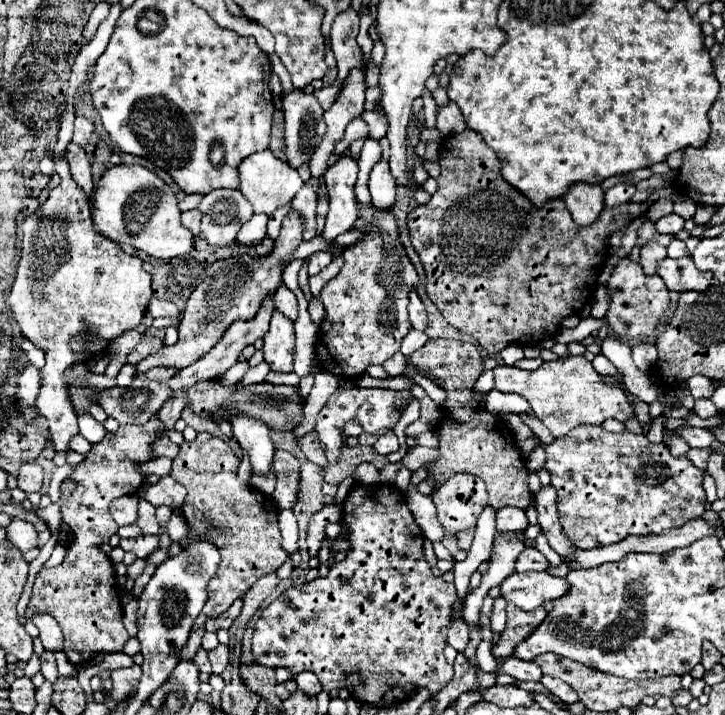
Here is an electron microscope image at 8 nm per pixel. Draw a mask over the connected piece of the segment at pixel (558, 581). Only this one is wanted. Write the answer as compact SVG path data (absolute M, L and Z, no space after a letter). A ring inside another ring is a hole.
M544 571L514 573L500 583L500 597L524 611L540 607L544 601L554 601L566 593L566 579L552 577Z

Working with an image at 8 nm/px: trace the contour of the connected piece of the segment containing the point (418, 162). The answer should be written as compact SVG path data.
M414 155L412 161L414 161L414 165L412 165L412 169L414 169L414 179L416 179L418 185L424 185L424 181L428 179L428 173L426 173L426 169L422 167L422 159L420 159L418 155Z

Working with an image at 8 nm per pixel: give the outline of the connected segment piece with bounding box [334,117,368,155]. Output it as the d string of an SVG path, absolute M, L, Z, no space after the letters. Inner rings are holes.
M358 117L358 119L354 119L354 121L346 127L346 133L344 133L344 137L336 143L334 153L336 153L336 155L342 155L342 153L346 151L346 147L350 147L352 141L356 141L356 139L360 139L360 137L364 137L364 135L368 135L368 125Z

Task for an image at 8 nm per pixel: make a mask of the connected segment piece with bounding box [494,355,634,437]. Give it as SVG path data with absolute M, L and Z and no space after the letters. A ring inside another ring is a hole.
M582 355L546 361L536 371L498 365L494 367L494 379L498 391L522 395L530 403L534 415L550 429L554 437L562 437L580 425L600 425L606 419L624 421L634 415L624 391L602 383L592 363Z

